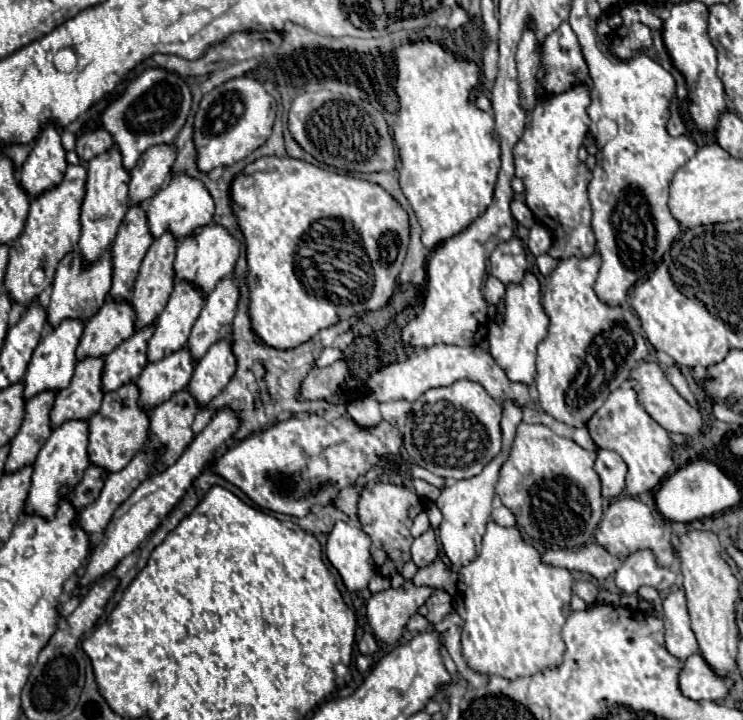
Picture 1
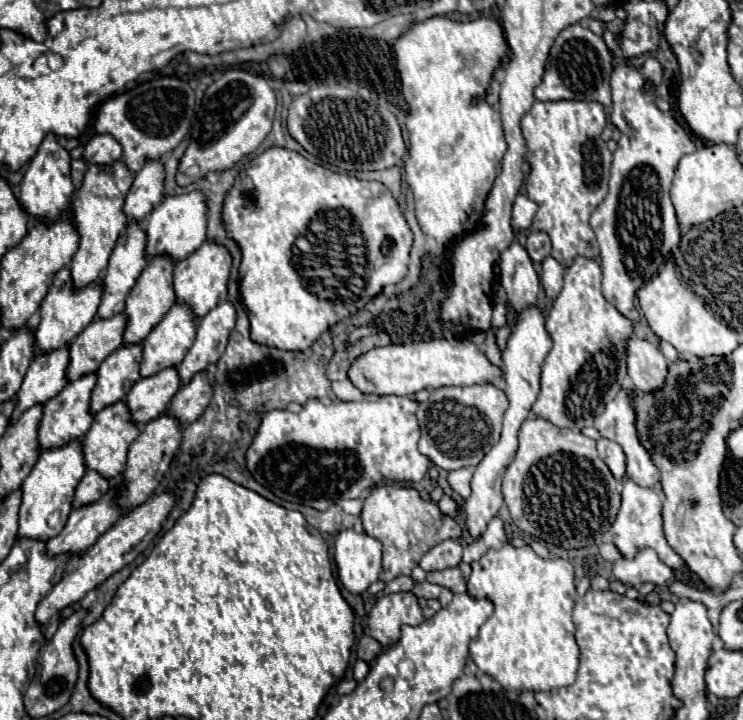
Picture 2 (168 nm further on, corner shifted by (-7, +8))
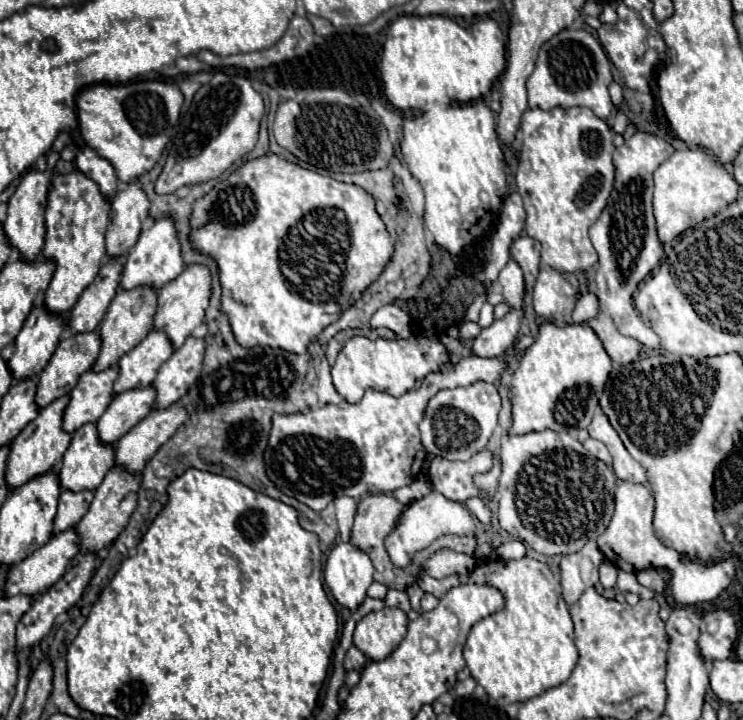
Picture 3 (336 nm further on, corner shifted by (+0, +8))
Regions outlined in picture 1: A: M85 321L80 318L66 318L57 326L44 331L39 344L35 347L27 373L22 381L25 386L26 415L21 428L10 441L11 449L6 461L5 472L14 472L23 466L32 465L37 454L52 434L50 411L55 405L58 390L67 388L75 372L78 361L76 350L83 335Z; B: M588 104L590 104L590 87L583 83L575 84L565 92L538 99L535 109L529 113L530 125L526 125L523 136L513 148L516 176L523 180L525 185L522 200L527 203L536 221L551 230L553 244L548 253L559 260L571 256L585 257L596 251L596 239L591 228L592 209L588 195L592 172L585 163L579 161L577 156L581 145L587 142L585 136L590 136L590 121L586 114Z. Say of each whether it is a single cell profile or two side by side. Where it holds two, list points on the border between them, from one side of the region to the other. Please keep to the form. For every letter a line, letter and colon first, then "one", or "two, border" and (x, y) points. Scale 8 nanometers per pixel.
A: two, border (56, 391), (54, 389), (44, 389), (26, 399)
B: one

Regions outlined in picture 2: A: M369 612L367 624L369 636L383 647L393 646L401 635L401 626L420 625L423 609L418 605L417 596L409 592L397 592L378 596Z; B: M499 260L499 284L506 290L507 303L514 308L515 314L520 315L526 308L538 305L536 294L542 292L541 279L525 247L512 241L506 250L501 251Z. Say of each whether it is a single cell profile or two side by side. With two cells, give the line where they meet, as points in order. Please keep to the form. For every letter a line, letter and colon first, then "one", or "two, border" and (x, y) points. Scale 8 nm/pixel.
A: one
B: one

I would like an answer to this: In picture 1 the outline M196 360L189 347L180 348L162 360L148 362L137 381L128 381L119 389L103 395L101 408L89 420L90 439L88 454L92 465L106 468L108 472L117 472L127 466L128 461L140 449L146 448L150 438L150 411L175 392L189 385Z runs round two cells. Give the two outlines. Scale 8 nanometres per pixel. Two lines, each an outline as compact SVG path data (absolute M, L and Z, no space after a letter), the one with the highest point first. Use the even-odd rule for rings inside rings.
M189 347L180 348L162 360L148 362L138 380L140 398L139 405L151 411L165 400L169 400L175 392L189 385L196 360L193 359Z
M134 381L103 395L101 408L89 420L88 454L92 465L106 468L110 473L117 472L125 468L140 449L146 448L150 438L150 411L139 405L139 398L138 384Z

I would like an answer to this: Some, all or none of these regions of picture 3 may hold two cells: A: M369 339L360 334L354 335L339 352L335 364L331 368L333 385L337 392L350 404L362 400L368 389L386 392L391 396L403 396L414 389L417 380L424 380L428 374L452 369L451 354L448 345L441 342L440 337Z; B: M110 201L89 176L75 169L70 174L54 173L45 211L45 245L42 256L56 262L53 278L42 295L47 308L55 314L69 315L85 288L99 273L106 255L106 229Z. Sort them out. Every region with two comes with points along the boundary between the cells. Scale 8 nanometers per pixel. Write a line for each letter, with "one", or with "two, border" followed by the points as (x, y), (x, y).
A: one
B: one

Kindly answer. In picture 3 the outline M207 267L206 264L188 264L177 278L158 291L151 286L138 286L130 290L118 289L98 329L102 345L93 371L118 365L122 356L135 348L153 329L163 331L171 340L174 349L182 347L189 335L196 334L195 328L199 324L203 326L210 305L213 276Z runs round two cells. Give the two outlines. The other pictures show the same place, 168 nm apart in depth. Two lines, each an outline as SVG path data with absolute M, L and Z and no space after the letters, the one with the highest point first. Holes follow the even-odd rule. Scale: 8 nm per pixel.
M188 264L183 272L157 291L158 305L156 305L153 327L155 331L163 331L171 340L172 347L182 347L189 335L196 334L195 328L203 326L207 308L212 294L211 270L206 264Z
M138 286L130 290L118 289L98 329L102 345L93 371L105 370L109 366L118 365L126 352L135 348L149 332L153 331L156 305L158 305L157 291L151 286Z

